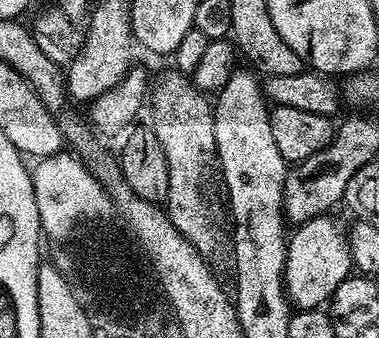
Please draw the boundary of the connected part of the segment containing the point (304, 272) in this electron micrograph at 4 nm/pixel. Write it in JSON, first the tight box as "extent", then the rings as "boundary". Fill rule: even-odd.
{"extent":[286,214,351,309],"boundary":[[[330,214],[314,217],[310,221],[299,223],[289,233],[286,245],[286,294],[295,309],[321,309],[331,299],[337,287],[351,275],[350,242],[347,233],[344,230],[342,233],[341,226],[332,217]]]}

